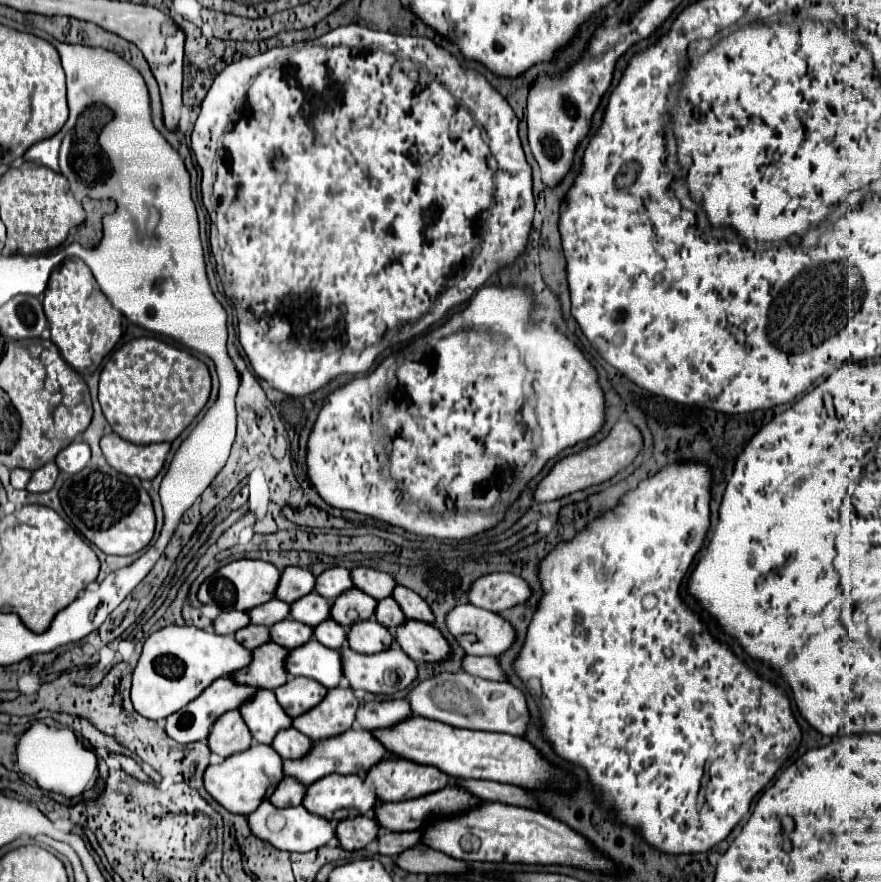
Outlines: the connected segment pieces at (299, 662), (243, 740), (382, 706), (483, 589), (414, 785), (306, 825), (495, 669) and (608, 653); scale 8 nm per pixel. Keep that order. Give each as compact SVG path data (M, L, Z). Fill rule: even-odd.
M316 639L290 651L286 659L286 671L294 677L310 677L322 683L326 689L334 689L342 681L342 655L336 649L324 647Z
M240 711L224 713L212 727L208 737L208 747L220 757L230 757L234 753L246 751L252 745L252 735L240 715Z
M394 699L368 703L368 707L362 703L356 715L356 723L366 731L376 731L398 725L400 721L406 721L410 717L414 717L414 713L410 711L410 703L406 703L406 699Z
M492 573L480 577L470 589L470 603L494 613L522 605L532 597L530 585L512 573Z
M400 757L384 759L374 765L366 775L382 801L406 801L440 791L450 783L450 777L430 765L420 765Z
M266 801L258 807L258 811L248 815L248 823L250 823L250 829L252 829L254 835L258 835L264 841L270 841L274 847L278 847L282 851L308 853L308 851L324 847L332 837L336 837L336 827L330 821L308 813L306 807L302 807L302 805L300 807L290 807L290 809L278 809L270 801ZM272 815L280 815L278 817L280 823L274 823L276 819L272 819Z
M466 655L464 657L464 671L482 679L490 681L506 681L506 675L500 667L500 661L496 657L474 657Z
M676 463L676 465L664 467L664 469L662 469L660 473L656 473L654 477L648 477L648 479L640 481L640 485L638 485L634 491L630 491L628 495L624 495L624 499L618 503L616 509L606 511L604 517L592 521L592 523L590 523L582 533L578 533L572 541L568 541L568 543L558 543L558 545L554 547L554 551L550 551L550 553L542 559L542 563L540 563L540 581L542 581L542 587L544 587L546 593L544 593L544 597L542 597L542 601L540 601L540 605L538 605L534 617L532 617L532 623L530 623L530 627L528 627L526 643L524 643L522 651L520 651L520 657L518 657L518 661L514 663L516 673L518 673L526 689L535 697L540 709L542 709L542 713L544 713L544 737L546 737L546 742L552 746L556 754L563 761L582 765L582 767L588 771L590 783L600 791L598 795L600 795L602 803L608 805L608 807L612 807L612 809L618 813L618 819L620 819L622 823L636 827L636 831L638 831L652 847L656 847L656 849L660 849L660 851L664 851L664 853L674 853L674 855L678 855L678 853L700 853L700 851L708 851L710 847L714 847L716 843L720 843L720 841L734 829L734 825L748 813L750 803L752 803L752 799L756 797L756 793L760 793L760 791L772 781L772 777L776 775L776 771L784 765L784 757L790 757L790 753L794 753L796 747L798 747L798 743L800 743L800 727L798 727L798 723L796 723L796 719L794 719L794 715L792 715L790 699L788 699L788 695L786 695L785 686L763 678L755 668L752 668L752 662L750 662L750 667L748 667L740 657L736 657L736 655L730 651L728 645L720 645L720 643L708 633L708 629L706 629L706 625L700 621L700 617L698 617L694 611L690 611L688 607L684 607L682 599L678 597L678 585L682 583L682 579L684 579L684 575L686 575L686 571L688 571L688 567L690 567L694 555L700 551L700 547L702 547L702 543L704 543L704 537L706 537L706 531L708 531L708 525L710 525L710 471L706 469L706 465L700 465L700 463ZM648 593L656 595L656 599L658 599L656 607L650 609L650 611L646 611L646 609L642 607L642 599L644 599L644 595L648 595ZM706 761L710 761L710 771L708 771L710 779L708 779L708 785L706 785L706 795L704 795L706 801L704 801L704 807L698 811L698 809L696 809L696 797L698 797L698 791L700 791L700 781L702 781L702 775L704 775L704 765L706 765Z

